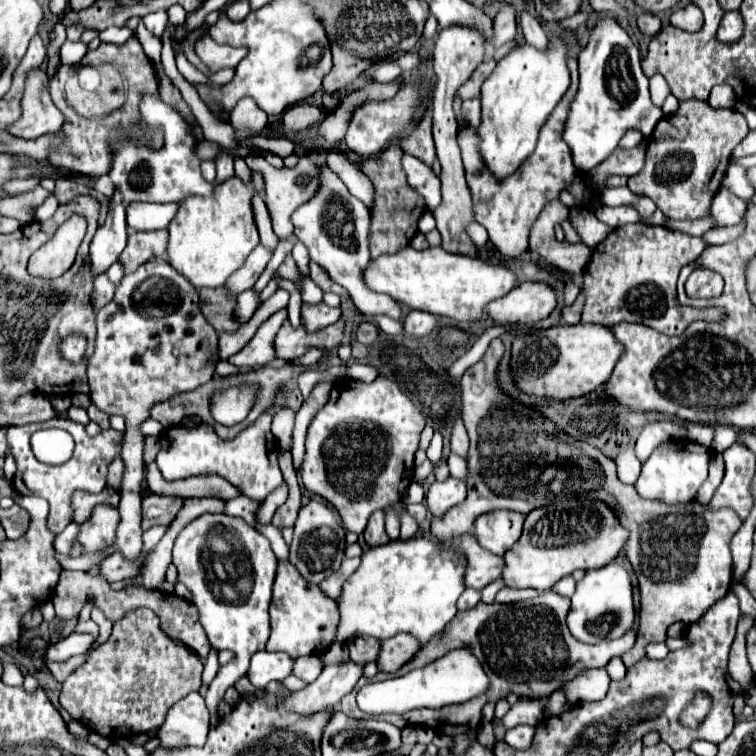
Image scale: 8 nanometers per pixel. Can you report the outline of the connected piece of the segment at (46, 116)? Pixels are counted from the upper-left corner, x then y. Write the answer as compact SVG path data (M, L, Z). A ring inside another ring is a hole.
M32 71L26 79L26 91L22 97L22 117L8 129L8 133L20 139L38 139L60 131L62 125L64 115L50 99L46 71Z

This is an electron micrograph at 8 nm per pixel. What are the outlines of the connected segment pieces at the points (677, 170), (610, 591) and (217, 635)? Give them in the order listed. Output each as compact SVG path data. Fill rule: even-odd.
M684 99L678 111L666 115L654 129L644 169L628 179L628 189L656 201L658 209L670 219L694 221L708 215L710 201L716 195L732 149L748 135L742 113L734 109L714 109L706 101Z
M614 561L602 569L586 571L584 579L576 583L576 593L572 595L572 609L568 613L568 627L570 627L572 635L584 643L596 643L598 639L618 639L620 635L624 635L624 631L634 629L634 617L636 617L634 603L630 605L628 597L632 599L632 581L630 581L630 575L622 563Z
M206 513L180 531L174 543L172 563L178 569L180 583L184 583L192 593L192 603L200 611L200 623L208 635L210 645L236 653L230 663L218 669L206 693L206 705L212 715L210 725L214 727L220 721L216 709L226 689L234 687L234 683L248 673L250 657L256 651L264 651L268 643L268 605L272 599L278 559L272 553L268 539L264 539L262 533L246 525L242 519L222 513Z

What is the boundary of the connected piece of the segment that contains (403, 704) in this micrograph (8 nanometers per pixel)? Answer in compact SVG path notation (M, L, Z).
M456 649L446 653L444 657L436 659L434 663L414 669L402 677L392 677L388 681L366 683L358 691L358 707L368 715L382 715L382 713L406 713L412 709L440 709L452 703L464 703L487 692L489 678L482 664L476 659L469 649Z

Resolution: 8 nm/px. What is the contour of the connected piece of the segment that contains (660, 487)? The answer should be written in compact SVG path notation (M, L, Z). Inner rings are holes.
M664 441L642 465L642 473L636 481L636 491L646 499L660 499L664 503L688 503L688 499L692 501L696 497L698 489L708 477L710 457L712 451L700 443Z

